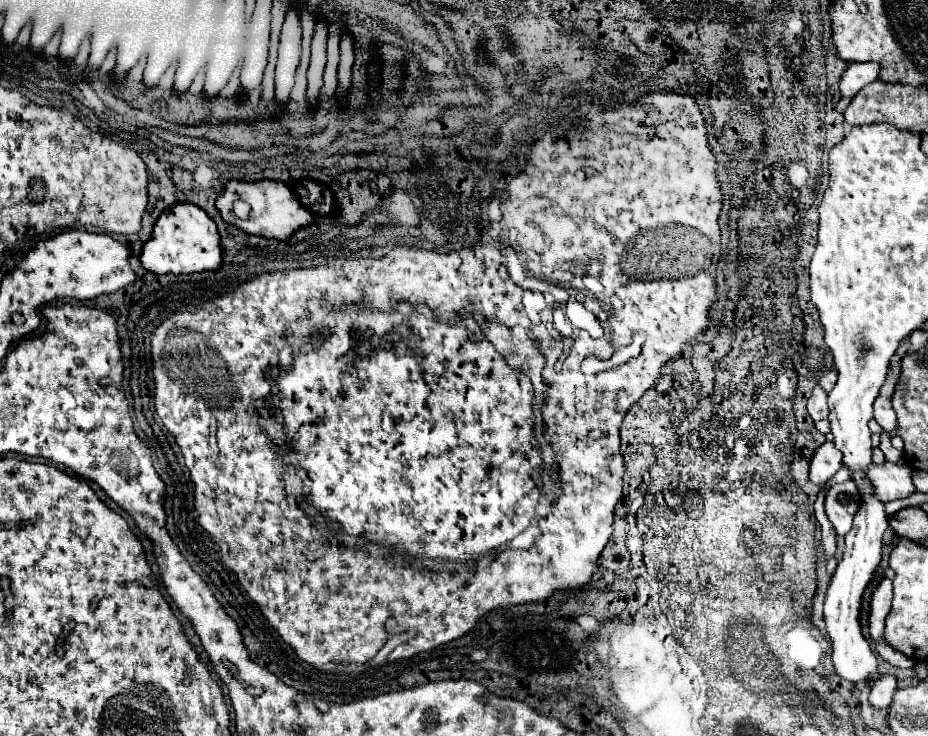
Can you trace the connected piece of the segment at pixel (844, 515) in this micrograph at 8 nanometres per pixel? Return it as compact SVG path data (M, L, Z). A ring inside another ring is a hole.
M852 479L830 487L826 495L826 515L830 517L838 535L844 537L852 529L856 507L860 507L860 489L852 483Z

